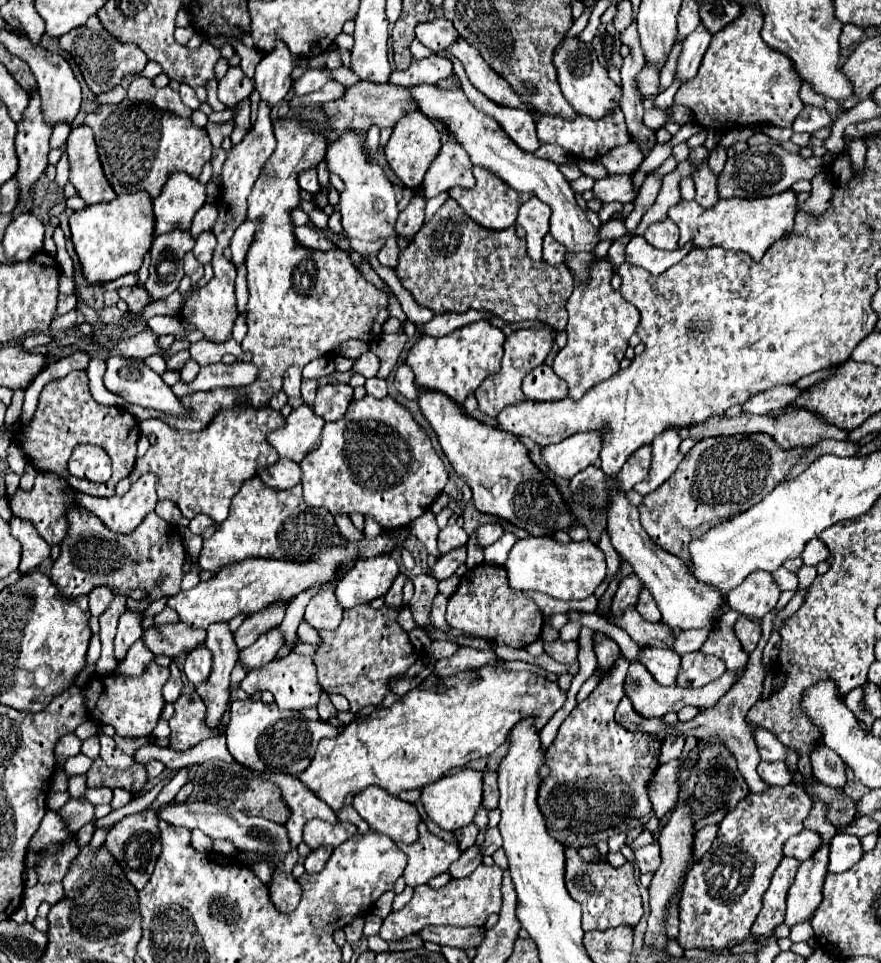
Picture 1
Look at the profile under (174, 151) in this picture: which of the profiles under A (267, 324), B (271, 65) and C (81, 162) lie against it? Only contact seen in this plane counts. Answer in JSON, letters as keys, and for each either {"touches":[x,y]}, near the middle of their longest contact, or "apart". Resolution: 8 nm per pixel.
{"A":"apart","B":"apart","C":{"touches":[99,159]}}

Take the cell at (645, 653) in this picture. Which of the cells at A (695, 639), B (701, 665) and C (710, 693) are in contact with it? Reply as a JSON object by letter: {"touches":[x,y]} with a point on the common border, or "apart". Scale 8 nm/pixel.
{"A":{"touches":[675,652]},"B":{"touches":[679,670]},"C":{"touches":[652,676]}}

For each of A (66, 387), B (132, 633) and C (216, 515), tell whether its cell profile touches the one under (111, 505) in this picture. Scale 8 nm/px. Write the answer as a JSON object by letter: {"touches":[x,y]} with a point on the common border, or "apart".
{"A":{"touches":[93,495]},"B":"apart","C":{"touches":[155,483]}}

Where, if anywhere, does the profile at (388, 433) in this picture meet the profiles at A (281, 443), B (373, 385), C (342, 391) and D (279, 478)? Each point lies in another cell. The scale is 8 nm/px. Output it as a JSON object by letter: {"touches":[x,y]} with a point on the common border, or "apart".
{"A":{"touches":[316,446]},"B":{"touches":[375,397]},"C":{"touches":[342,416]},"D":{"touches":[300,473]}}

